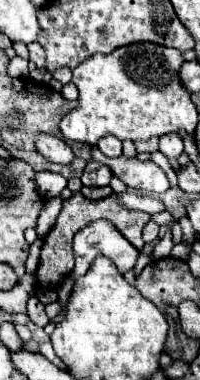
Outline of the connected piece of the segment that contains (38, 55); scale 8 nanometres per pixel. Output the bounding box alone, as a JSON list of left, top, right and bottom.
[27,42,45,68]

